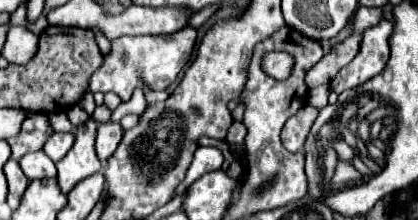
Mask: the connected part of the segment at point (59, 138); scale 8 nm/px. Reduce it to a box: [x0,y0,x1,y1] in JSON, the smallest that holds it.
[43,132,75,162]

